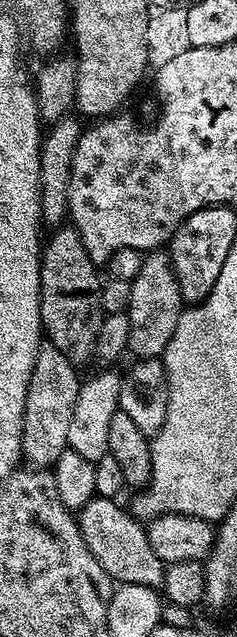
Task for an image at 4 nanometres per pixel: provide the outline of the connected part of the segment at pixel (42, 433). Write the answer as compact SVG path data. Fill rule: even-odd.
M47 342L41 343L38 354L34 358L30 386L26 390L26 410L20 447L23 459L31 467L51 469L69 447L66 434L70 430L74 402L78 402L78 390L82 383L81 377L76 377L76 368L74 361L66 354L62 354L58 346Z

